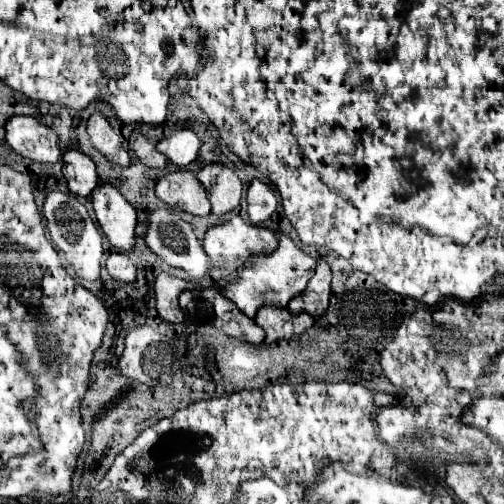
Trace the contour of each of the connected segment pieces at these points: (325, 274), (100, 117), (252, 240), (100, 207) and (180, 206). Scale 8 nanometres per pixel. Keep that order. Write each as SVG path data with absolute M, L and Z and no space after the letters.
M319 260L317 268L315 268L315 274L309 280L307 288L299 296L291 298L287 308L291 312L305 310L311 316L319 316L329 304L329 290L331 290L329 284L331 284L331 270L329 270L325 260Z
M95 110L87 122L87 132L91 136L93 146L113 164L119 166L129 166L131 164L131 154L123 146L123 138L115 126L111 126L109 118Z
M233 216L223 224L211 226L203 246L215 266L241 268L251 254L271 252L277 246L277 238L271 230L249 224L241 216Z
M99 180L97 188L91 192L91 204L109 242L119 250L131 250L135 244L137 216L135 208L123 198L123 194L111 182Z
M175 170L161 176L157 180L157 198L173 210L183 210L197 216L207 216L211 212L205 186L189 170Z

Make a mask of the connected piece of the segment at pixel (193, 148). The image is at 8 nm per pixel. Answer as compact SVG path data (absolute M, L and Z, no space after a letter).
M179 128L171 136L165 136L157 142L157 150L167 156L169 164L185 168L189 166L199 152L201 140L193 128Z

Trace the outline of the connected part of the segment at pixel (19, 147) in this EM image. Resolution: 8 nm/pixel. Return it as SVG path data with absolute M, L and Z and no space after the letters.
M11 116L5 124L7 144L23 158L53 164L59 160L59 136L33 116Z

